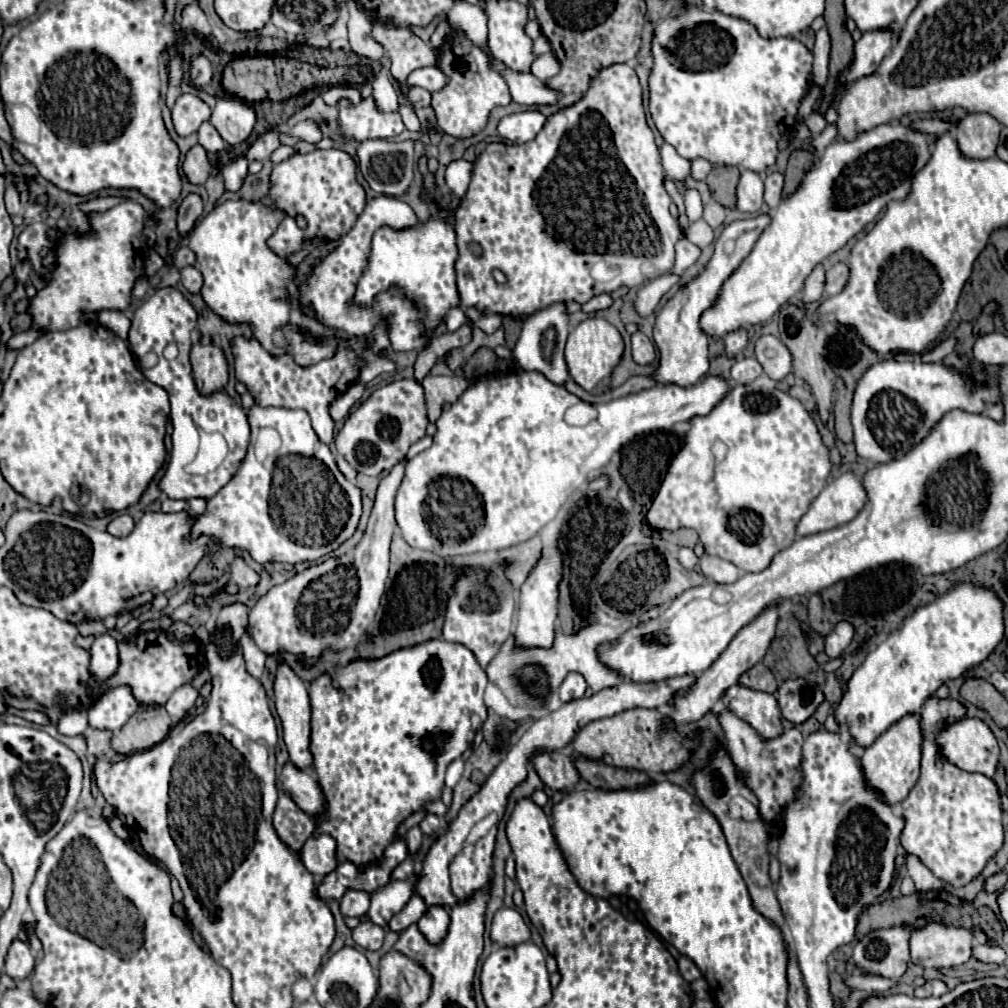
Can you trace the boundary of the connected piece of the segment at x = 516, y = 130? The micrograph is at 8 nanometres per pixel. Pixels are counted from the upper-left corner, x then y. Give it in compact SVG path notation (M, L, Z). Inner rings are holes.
M519 112L499 120L497 132L501 138L513 144L525 144L533 140L545 124L545 116L541 112Z

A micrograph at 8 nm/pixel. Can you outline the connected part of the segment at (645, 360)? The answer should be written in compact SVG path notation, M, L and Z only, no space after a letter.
M635 332L631 336L633 342L633 360L641 366L649 366L657 360L657 350L653 346L653 342L643 334L643 332Z

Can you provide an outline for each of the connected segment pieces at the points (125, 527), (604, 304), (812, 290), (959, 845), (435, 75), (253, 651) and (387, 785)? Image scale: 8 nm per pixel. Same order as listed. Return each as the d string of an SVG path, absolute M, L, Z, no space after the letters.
M119 514L107 526L107 532L113 536L127 536L131 530L133 530L133 518L129 514Z
M599 294L599 296L593 296L589 302L585 302L581 306L581 310L585 314L595 314L595 312L601 312L601 310L611 308L611 304L613 304L613 298L609 294Z
M819 264L805 280L803 286L803 304L811 304L817 302L819 298L823 298L823 286L825 286L825 272L823 266Z
M929 698L921 710L923 716L923 758L921 758L921 776L909 796L903 800L903 818L905 818L905 828L901 832L901 844L907 850L907 854L917 856L939 880L951 884L953 888L967 886L975 876L981 874L985 864L999 852L1003 846L1003 826L1001 826L1001 800L999 800L999 790L995 782L983 774L969 774L953 764L949 764L941 754L939 748L927 738L931 730L937 730L941 720L959 720L965 716L965 708L957 700L939 700L939 698Z
M437 66L417 68L417 70L413 70L413 72L409 74L409 78L407 78L407 84L409 84L409 86L421 86L421 88L425 88L425 90L429 90L429 92L441 90L441 88L445 86L445 82L447 82L447 78L445 78L445 74L443 74Z
M245 632L243 634L243 658L247 664L247 672L255 678L261 678L263 670L265 670L265 654L255 646L255 642L251 640L251 636Z
M429 640L423 644L417 644L413 648L401 648L385 658L379 660L357 660L347 664L345 668L339 668L335 674L335 680L331 676L319 676L315 682L309 684L309 696L311 696L311 752L313 752L313 770L319 776L319 786L323 788L323 794L327 798L327 812L323 818L315 818L317 830L315 834L329 834L337 842L337 858L339 862L353 862L357 866L371 864L381 858L385 846L389 846L395 840L395 830L399 822L403 822L413 812L421 810L425 802L441 798L443 790L443 778L447 766L459 758L473 742L477 730L481 730L481 724L487 718L487 708L483 704L483 692L487 688L487 674L475 660L475 654L469 648L463 648L463 644L447 642L447 640Z

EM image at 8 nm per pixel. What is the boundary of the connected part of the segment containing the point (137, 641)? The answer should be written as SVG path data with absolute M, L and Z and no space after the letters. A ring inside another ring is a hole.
M137 632L137 638L131 636L129 644L119 644L119 672L103 684L103 690L109 690L119 684L129 684L133 696L141 704L165 704L173 690L183 684L189 684L193 676L205 666L205 650L197 640L173 642L165 632ZM201 654L201 664L199 656Z

